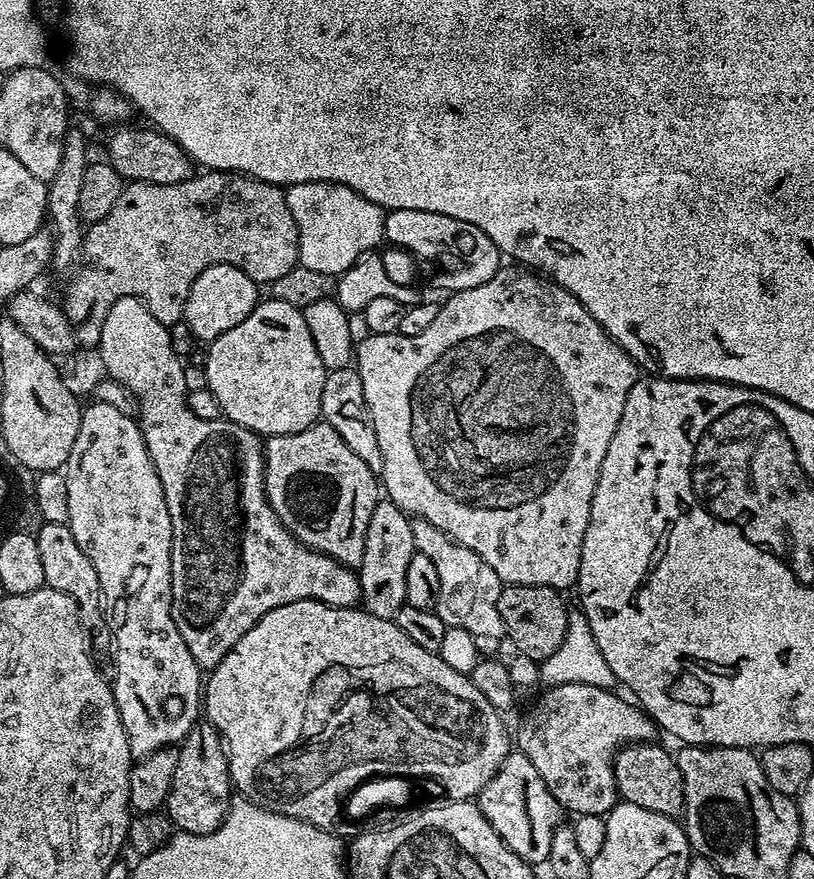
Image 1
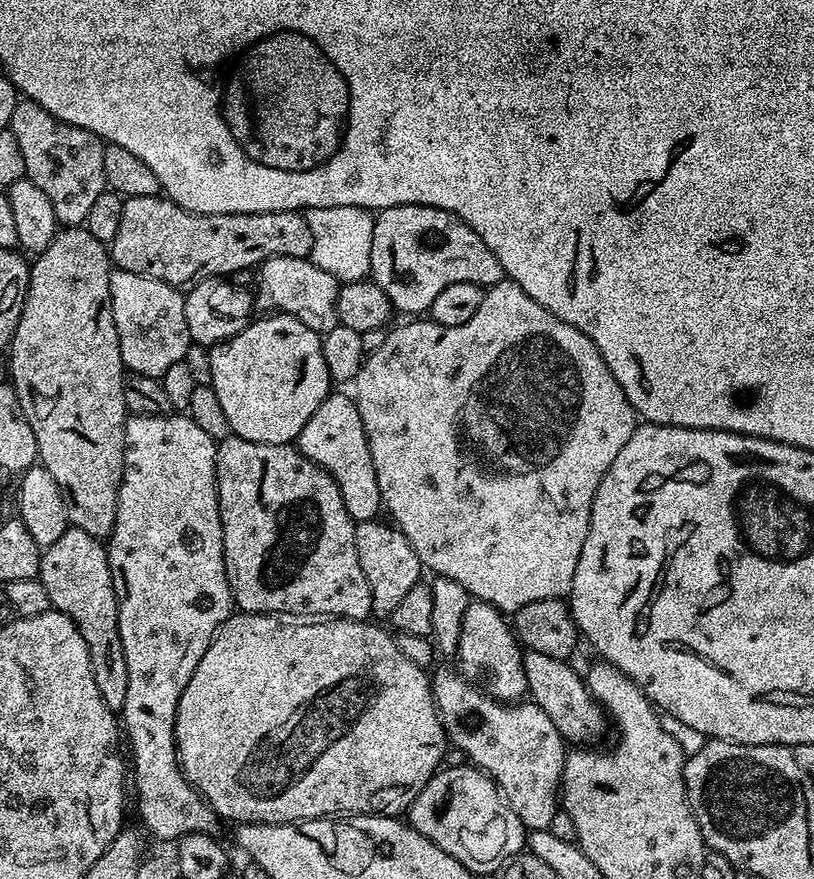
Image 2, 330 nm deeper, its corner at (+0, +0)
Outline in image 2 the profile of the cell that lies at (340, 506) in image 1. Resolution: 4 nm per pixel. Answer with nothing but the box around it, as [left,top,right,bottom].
[216,434,373,621]

